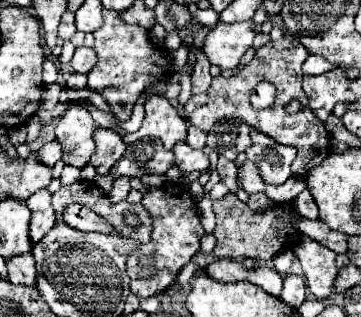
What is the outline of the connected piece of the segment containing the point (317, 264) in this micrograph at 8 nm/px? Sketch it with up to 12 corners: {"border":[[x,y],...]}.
{"border":[[308,236],[294,254],[310,292],[328,298],[338,278],[336,254]]}

